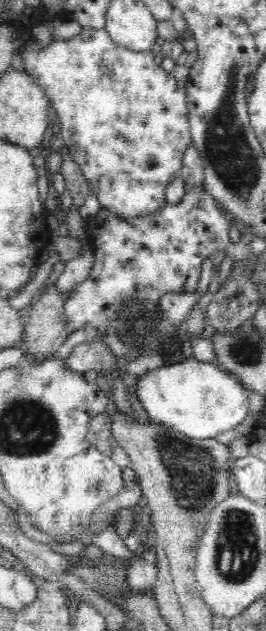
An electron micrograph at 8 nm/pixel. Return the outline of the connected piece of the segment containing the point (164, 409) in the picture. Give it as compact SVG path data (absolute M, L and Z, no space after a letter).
M183 358L174 364L150 370L137 379L136 397L150 420L170 426L192 438L215 438L242 424L250 412L249 390L240 384L237 377L213 362Z

